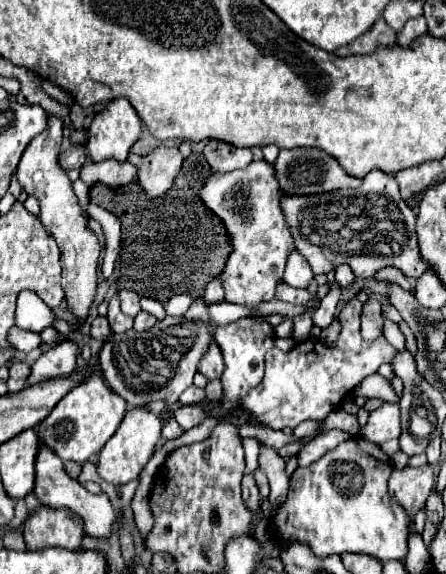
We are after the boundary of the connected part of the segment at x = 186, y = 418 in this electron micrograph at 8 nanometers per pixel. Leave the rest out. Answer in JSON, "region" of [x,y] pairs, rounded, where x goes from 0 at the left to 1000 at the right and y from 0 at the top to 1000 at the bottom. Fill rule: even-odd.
{"region":[[[422,706],[422,709],[404,709],[390,716],[390,730],[404,737],[408,747],[430,747],[444,737],[453,737],[457,730],[457,716],[444,706]]]}

